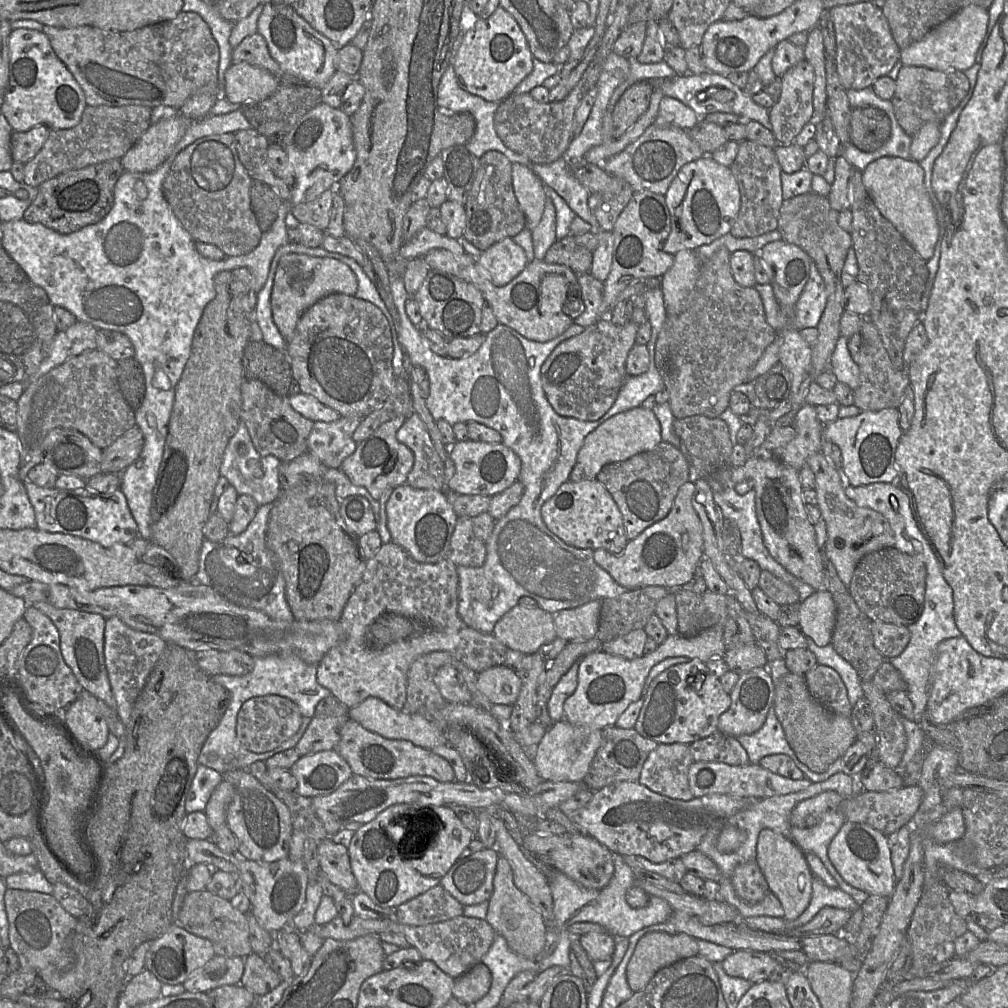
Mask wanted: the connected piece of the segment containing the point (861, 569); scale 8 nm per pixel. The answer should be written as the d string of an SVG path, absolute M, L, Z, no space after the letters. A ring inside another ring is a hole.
M889 547L869 553L858 562L847 590L871 621L908 626L922 613L926 574L923 562Z

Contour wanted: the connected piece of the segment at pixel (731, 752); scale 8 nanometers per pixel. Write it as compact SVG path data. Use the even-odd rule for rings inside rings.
M716 731L689 745L694 762L725 763L730 766L749 764L747 752L735 737Z

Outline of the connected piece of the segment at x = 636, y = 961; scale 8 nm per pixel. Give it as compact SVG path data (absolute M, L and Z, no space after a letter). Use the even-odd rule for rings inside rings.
M650 932L637 943L626 968L626 978L633 992L646 987L662 968L698 954L697 939L685 934Z

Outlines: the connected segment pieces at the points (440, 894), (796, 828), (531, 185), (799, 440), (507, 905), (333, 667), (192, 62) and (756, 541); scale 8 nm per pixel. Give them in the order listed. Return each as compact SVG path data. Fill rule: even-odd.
M440 884L390 908L389 918L399 924L423 926L463 915L464 906Z
M826 791L799 802L790 815L790 833L792 841L804 853L813 853L821 859L829 873L837 881L839 888L849 894L860 906L866 901L869 895L845 882L828 857L828 847L832 839L838 833L841 826L846 822L844 814L840 811L840 805L843 799L844 798L841 795L834 791ZM808 816L813 816L815 818L815 825L806 828L804 819Z
M520 163L512 164L514 193L526 218L526 227L533 230L540 222L546 201L545 185L534 171Z
M804 404L797 411L794 421L790 426L792 426L796 431L796 436L785 446L774 449L771 452L771 456L800 471L802 467L807 463L809 456L821 451L822 430L824 424L821 423L817 417L815 406L811 404Z
M499 856L493 880L493 893L489 899L486 921L497 934L502 935L510 949L527 958L536 958L546 943L546 925L541 913L514 884L512 868L508 860Z
M389 542L367 561L359 585L349 597L340 618L344 638L317 664L317 681L347 707L353 708L368 697L377 697L397 710L405 710L408 673L418 657L446 651L477 674L493 666L516 666L525 656L500 643L494 635L469 627L458 614L459 577L449 559L437 563L415 561L403 548Z
M182 11L172 20L132 31L110 31L90 25L79 27L44 25L42 31L49 38L58 58L79 83L87 105L141 105L151 109L158 106L170 106L180 110L196 92L220 95L219 46L208 24L196 12Z
M729 487L727 489L724 489L723 491L714 491L713 497L715 497L716 502L718 502L719 505L722 506L721 511L724 518L729 518L736 523L741 535L742 555L746 559L756 561L759 564L761 570L771 572L776 577L782 579L784 582L794 587L799 594L799 602L807 599L815 592L815 590L811 586L789 573L786 569L783 568L783 566L781 566L777 561L775 561L765 547L763 543L761 527L756 514L756 493L754 488L752 488L744 495L739 495L734 488Z

